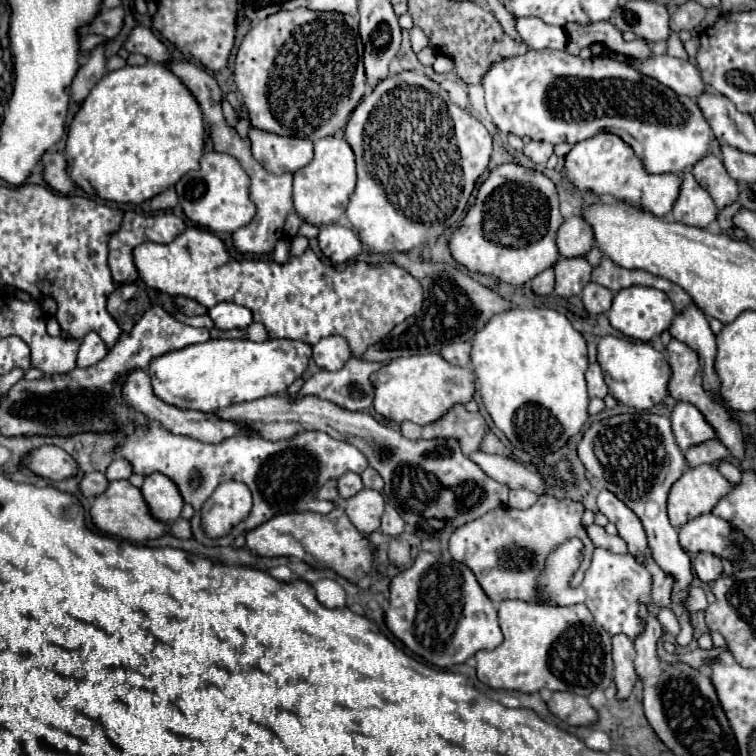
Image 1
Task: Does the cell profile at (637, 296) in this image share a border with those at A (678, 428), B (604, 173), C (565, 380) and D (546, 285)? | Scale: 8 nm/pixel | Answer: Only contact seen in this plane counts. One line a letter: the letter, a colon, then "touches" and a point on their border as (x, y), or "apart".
A: apart
B: apart
C: apart
D: apart

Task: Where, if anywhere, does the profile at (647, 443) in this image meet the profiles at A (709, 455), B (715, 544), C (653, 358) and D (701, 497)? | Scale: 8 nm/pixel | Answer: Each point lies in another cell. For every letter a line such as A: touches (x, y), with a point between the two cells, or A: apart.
A: touches (685, 459)
B: touches (681, 545)
C: touches (637, 410)
D: touches (666, 500)

